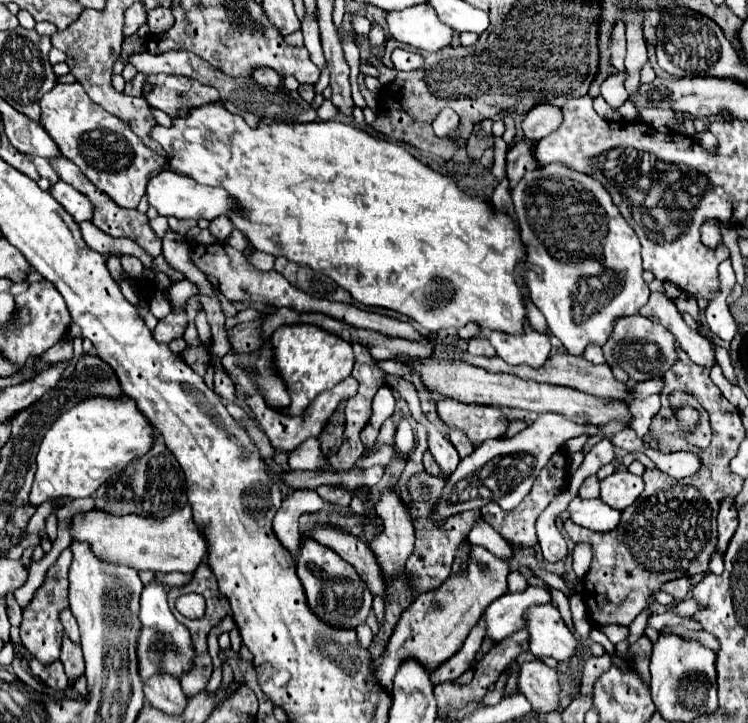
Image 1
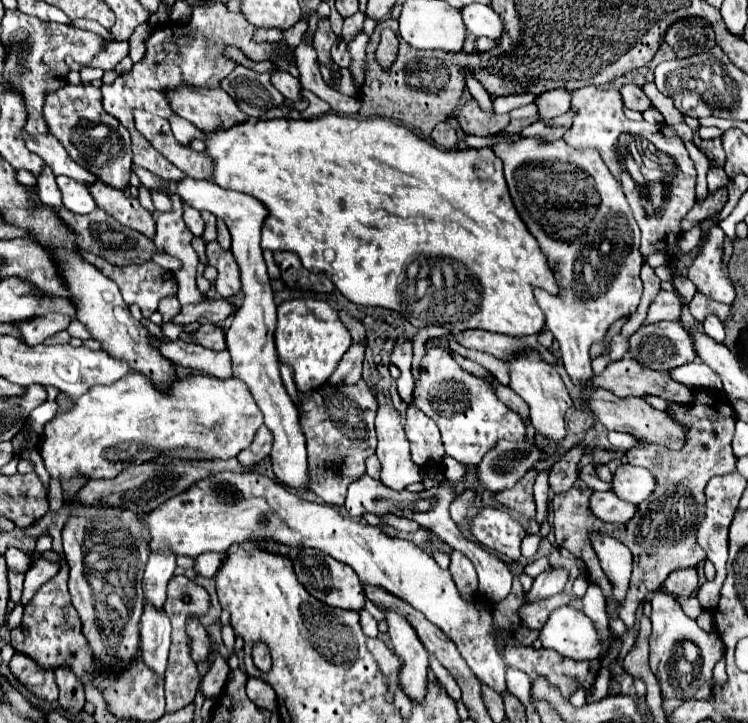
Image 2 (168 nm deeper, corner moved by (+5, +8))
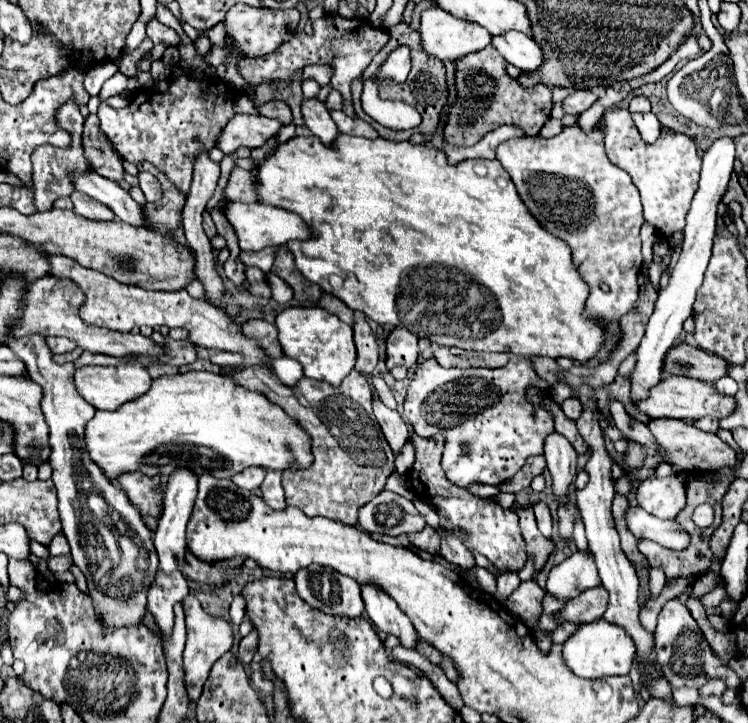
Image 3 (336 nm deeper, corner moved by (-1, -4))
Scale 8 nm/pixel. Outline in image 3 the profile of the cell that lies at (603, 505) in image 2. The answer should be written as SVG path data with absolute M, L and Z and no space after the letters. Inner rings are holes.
M630 506L626 512L628 520L628 530L640 540L654 540L664 548L670 550L684 550L690 546L690 536L688 532L674 520L660 520L656 516L650 516L646 510L640 506Z

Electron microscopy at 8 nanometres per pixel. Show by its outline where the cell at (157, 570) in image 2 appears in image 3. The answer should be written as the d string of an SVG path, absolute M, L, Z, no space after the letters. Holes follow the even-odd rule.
M176 468L166 482L164 492L164 512L158 522L158 528L154 532L154 546L160 558L160 568L164 572L178 570L180 564L184 564L184 548L186 548L186 524L192 514L192 506L198 494L198 476L188 468Z

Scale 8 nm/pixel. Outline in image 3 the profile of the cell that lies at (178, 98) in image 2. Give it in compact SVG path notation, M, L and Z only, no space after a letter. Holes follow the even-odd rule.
M238 114L226 124L226 128L218 140L218 148L224 154L232 154L240 146L246 146L250 150L260 148L266 144L268 138L278 136L282 126L284 126L282 122L270 120L266 116Z

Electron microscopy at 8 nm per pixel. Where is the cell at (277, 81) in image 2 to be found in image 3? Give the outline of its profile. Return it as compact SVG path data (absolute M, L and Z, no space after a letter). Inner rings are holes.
M316 98L304 100L302 102L302 116L314 136L318 136L326 146L334 144L334 140L340 132L338 132L338 126L334 124L330 112L326 110L324 102L320 102Z

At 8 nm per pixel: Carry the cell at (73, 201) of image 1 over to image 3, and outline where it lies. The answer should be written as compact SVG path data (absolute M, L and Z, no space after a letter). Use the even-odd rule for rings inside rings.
M72 192L72 202L74 202L74 212L90 218L90 220L116 220L116 214L108 210L108 206L92 200L90 196L84 196L84 192Z

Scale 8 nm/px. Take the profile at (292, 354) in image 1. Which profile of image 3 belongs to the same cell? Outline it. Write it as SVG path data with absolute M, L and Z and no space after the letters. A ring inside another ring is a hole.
M290 306L276 316L276 326L284 356L298 360L304 368L304 376L328 384L340 384L340 380L354 368L356 346L352 340L352 328L340 322L338 316L318 306Z

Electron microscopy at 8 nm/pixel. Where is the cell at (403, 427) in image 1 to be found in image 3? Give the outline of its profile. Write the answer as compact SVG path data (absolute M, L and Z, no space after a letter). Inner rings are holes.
M394 326L386 338L386 366L414 368L418 364L418 336L404 326Z

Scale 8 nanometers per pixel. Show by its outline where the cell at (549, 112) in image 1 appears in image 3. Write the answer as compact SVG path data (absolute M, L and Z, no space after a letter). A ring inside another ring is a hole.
M578 90L574 94L570 94L564 100L564 110L566 114L582 114L584 110L588 110L594 102L598 100L598 94L592 90Z

